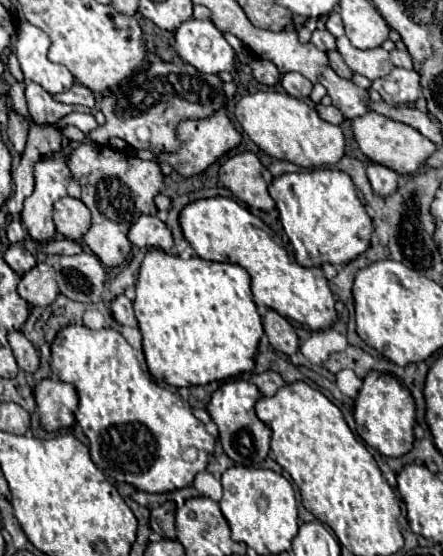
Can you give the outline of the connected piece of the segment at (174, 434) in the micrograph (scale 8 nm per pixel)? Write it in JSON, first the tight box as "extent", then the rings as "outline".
{"extent":[51,325,215,493],"outline":[[[67,325],[51,343],[51,373],[53,377],[71,383],[77,389],[77,423],[89,439],[93,463],[107,477],[125,481],[139,491],[167,493],[191,485],[195,475],[207,467],[207,457],[215,451],[215,439],[205,431],[205,425],[191,413],[177,393],[159,387],[143,371],[135,349],[119,331],[95,331],[83,325]]]}

